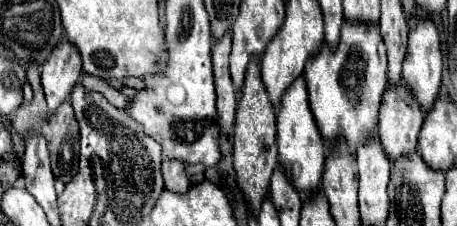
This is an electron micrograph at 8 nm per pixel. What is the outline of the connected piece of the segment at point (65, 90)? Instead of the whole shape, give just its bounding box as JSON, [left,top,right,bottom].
[42,39,82,111]

